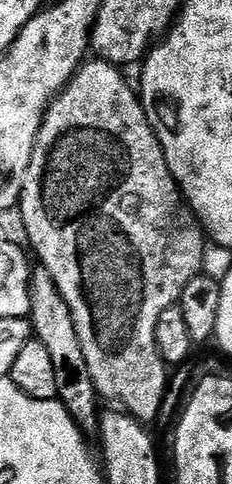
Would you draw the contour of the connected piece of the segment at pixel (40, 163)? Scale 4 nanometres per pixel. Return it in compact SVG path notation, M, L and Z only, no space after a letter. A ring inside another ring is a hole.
M101 60L87 61L79 66L74 79L67 84L66 89L55 98L42 121L38 139L32 152L32 160L28 164L28 172L24 176L22 189L22 226L30 237L29 249L34 249L33 257L39 258L41 269L46 270L56 280L56 288L60 288L60 296L68 304L72 312L72 320L76 324L76 336L80 336L80 348L84 348L84 360L88 360L88 372L92 372L92 384L96 384L99 399L115 398L117 405L125 413L131 414L137 422L151 424L158 418L162 410L162 401L166 398L166 361L160 356L156 344L156 324L164 313L164 308L179 305L184 284L192 280L197 274L202 273L204 248L208 241L202 229L202 223L190 209L189 202L182 197L182 190L168 168L168 160L164 156L164 148L148 120L146 110L142 106L142 99L132 87L126 83L126 78L121 69L110 62Z

